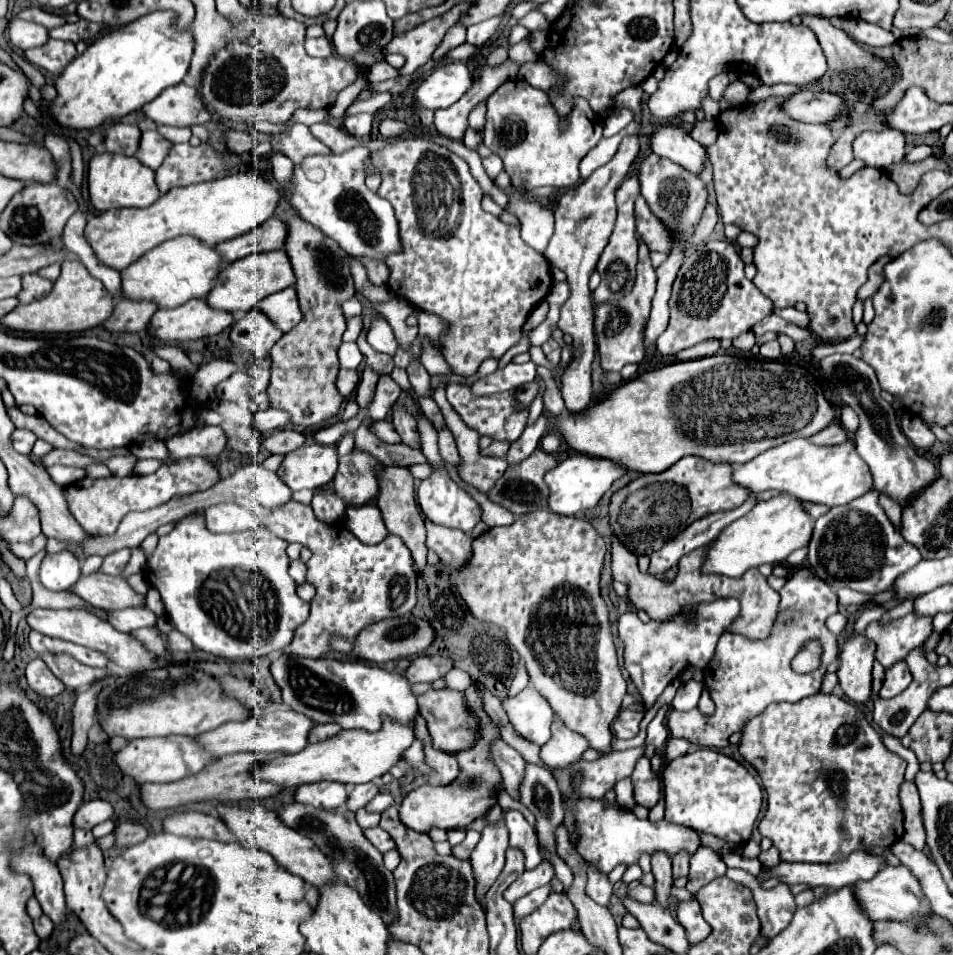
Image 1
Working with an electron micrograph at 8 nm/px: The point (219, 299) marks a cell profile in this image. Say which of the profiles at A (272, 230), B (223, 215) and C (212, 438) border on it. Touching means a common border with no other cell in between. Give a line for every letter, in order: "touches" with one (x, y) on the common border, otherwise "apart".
A: touches (252, 254)
B: apart
C: apart

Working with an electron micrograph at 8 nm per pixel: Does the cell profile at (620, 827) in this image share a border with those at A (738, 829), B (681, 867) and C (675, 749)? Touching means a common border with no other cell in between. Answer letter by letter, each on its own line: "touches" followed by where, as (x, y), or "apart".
A: touches (680, 824)
B: touches (681, 850)
C: apart

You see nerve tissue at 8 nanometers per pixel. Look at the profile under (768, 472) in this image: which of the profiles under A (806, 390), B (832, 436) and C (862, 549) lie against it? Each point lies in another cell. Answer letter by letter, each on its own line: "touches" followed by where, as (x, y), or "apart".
A: touches (770, 448)
B: touches (826, 445)
C: touches (852, 500)

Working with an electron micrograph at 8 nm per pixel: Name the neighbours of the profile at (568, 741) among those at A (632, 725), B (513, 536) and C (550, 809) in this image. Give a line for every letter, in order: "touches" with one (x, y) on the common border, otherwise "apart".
A: apart
B: touches (573, 730)
C: touches (549, 770)

